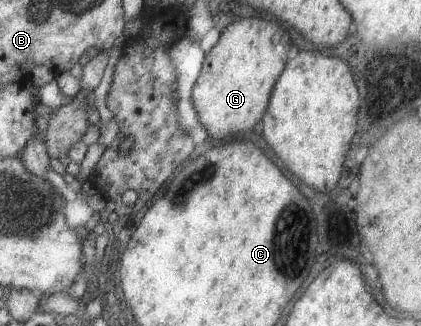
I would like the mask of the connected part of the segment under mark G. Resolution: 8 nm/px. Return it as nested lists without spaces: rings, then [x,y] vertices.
[[[259,17],[239,19],[222,31],[219,41],[206,53],[204,67],[192,90],[199,123],[212,143],[229,141],[231,133],[247,133],[265,117],[273,87],[287,69],[291,35],[277,21]]]

